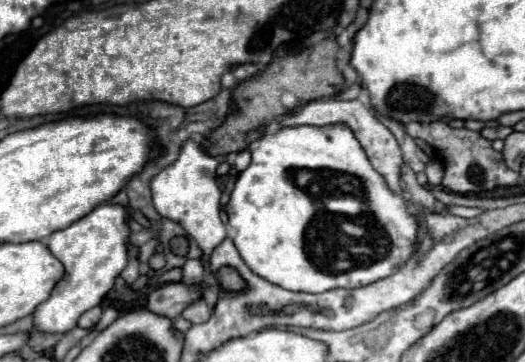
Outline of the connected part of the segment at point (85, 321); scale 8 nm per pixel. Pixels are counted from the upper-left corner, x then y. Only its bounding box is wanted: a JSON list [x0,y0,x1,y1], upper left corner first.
[78,307,102,329]

